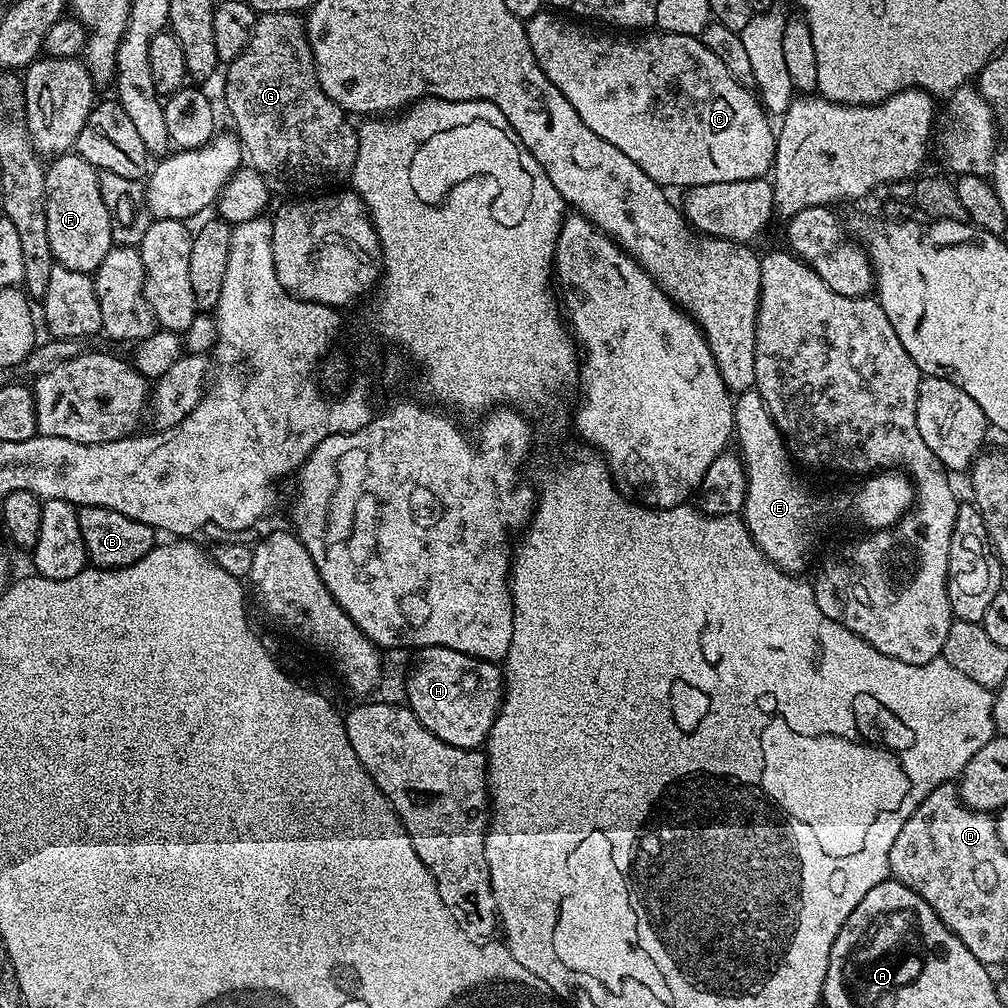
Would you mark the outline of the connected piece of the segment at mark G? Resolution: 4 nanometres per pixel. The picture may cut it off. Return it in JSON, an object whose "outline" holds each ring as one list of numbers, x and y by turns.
{"outline":[[262,12,257,15,254,22,254,30,250,34,250,42,246,42,246,50,242,50,242,54,238,54,238,58,227,61,226,68,228,73,224,76,224,104,228,107,228,112,232,115,232,120,236,123,234,129,235,135,238,137,243,155,246,157,247,167,258,170,258,174,262,174,262,178,268,181,271,191,276,192,292,192,288,194,320,194,325,190,335,189,337,186,349,179,352,175,352,167,358,158,358,128,354,123,351,124,349,113,343,108,338,107,329,96,326,90,322,90,322,86,318,82,318,74,316,73,316,63,312,58,312,51,308,45,308,33,306,24,297,13,294,12]]}

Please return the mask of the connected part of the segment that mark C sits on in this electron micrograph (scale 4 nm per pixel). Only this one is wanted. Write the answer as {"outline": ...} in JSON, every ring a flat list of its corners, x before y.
{"outline":[[542,10,538,14,534,14,530,17,530,19,525,23,524,29,528,35,530,50,538,62,538,66,542,66,546,78,550,82,554,82,554,86,558,86,558,90,562,90,566,102,570,102,570,106,574,106,574,110,578,110,578,118,582,118,582,122,586,122,586,126,590,126,590,130,594,130,594,134,598,134,598,138,606,138,606,142,610,142,610,146,618,146,618,150,622,150,622,154,626,154,626,158,630,158,637,164,637,166,642,166,642,170,646,170,646,174,650,178,654,178,654,182,658,182,668,190,673,190,672,188,687,190,694,186,706,186,710,182,742,182,743,180,759,180,767,177,769,173,771,173,774,154,776,153,776,132,774,131,773,121,770,119,768,113,764,111,761,101,754,95,753,89,743,84,739,84,734,78,734,74,730,74,730,70,726,70,726,66,722,66,722,61,719,60,717,56,710,54,710,50,706,50,706,46,701,40,695,36,687,36,686,34,670,34,669,32,661,32,659,30,652,30,647,34,612,34,616,36,607,36,604,32,591,32,590,29,583,28,583,26,588,27,583,23,577,22,575,19,565,18,563,15,557,14,555,11]]}

